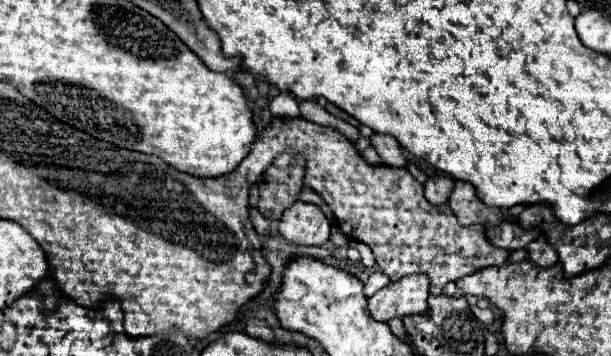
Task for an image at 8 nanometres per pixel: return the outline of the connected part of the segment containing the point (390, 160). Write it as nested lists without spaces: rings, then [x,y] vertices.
[[[373,134],[371,144],[377,150],[377,154],[381,156],[385,166],[405,166],[407,164],[407,160],[401,154],[401,146],[397,144],[395,138],[391,138],[387,134]]]

